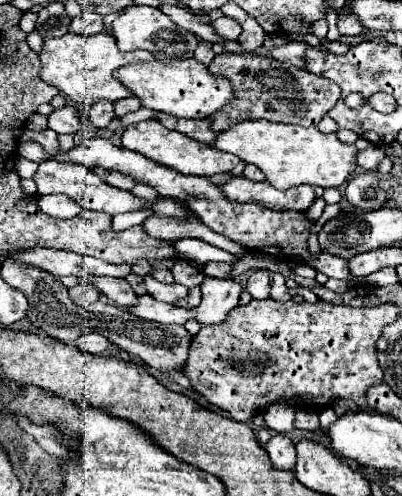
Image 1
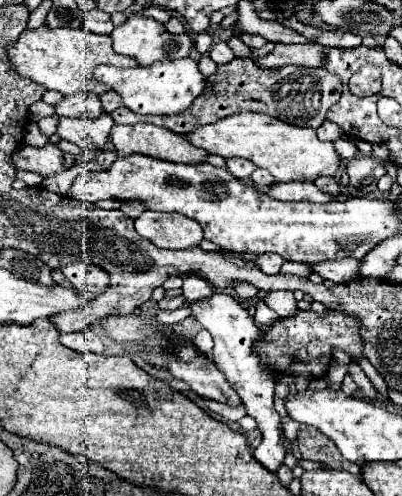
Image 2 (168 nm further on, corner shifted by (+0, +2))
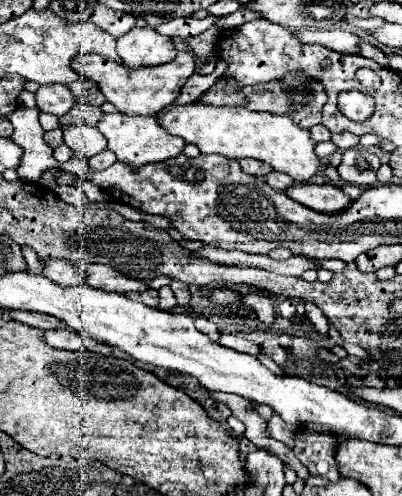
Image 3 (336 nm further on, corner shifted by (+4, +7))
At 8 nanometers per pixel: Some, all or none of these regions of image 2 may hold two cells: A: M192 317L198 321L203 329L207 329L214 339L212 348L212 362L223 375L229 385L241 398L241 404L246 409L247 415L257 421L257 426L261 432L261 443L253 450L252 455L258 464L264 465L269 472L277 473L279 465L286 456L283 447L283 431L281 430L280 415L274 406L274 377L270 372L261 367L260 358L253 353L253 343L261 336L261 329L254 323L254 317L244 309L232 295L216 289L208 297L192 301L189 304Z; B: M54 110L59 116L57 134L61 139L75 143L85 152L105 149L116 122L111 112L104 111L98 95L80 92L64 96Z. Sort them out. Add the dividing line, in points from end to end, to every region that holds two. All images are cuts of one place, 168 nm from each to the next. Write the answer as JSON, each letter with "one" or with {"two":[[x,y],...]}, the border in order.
{"A":"one","B":{"two":[[105,112],[95,118],[78,116],[59,117]]}}

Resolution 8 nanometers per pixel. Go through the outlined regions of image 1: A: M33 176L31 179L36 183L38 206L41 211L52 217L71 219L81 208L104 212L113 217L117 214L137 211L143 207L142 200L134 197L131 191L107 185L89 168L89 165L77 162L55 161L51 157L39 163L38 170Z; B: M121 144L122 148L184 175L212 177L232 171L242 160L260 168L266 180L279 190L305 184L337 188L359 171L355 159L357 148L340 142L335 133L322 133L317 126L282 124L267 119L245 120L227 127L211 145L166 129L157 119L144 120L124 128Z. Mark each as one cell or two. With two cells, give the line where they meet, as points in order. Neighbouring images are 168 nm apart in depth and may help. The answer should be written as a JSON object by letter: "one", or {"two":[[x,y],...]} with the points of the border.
{"A":{"two":[[38,196],[51,193],[67,194],[76,201],[78,208]]},"B":{"two":[[210,145],[220,150],[231,152],[241,159]]}}

